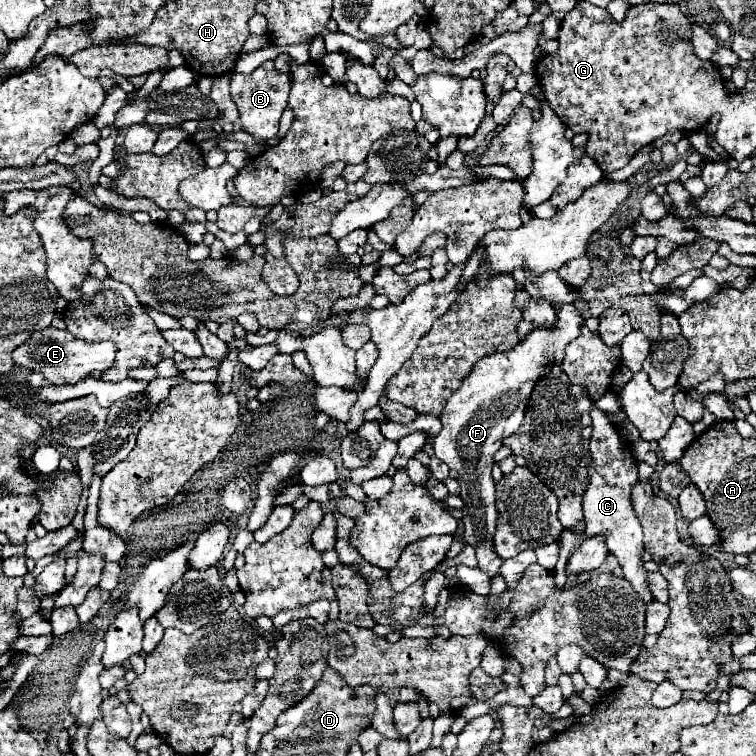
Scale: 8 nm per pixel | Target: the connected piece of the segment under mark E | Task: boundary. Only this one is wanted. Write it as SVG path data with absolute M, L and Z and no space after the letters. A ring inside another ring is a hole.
M46 327L44 331L32 333L28 343L22 343L20 347L16 347L14 363L20 367L26 367L30 371L42 373L44 379L50 381L52 385L66 385L66 383L72 385L72 383L78 383L80 379L84 379L86 375L90 375L94 371L102 373L102 371L106 371L106 367L112 367L114 351L116 351L116 345L112 341L86 343L86 341L78 341L66 329Z

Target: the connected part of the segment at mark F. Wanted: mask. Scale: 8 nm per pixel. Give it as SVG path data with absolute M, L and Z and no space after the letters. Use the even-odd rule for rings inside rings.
M564 303L556 307L556 327L532 329L516 347L480 359L480 363L472 367L460 389L450 395L440 415L442 431L432 437L436 457L450 469L458 471L460 497L464 501L464 541L476 549L478 567L490 579L500 575L502 563L496 551L492 551L492 537L496 535L498 517L494 481L490 475L494 453L500 449L504 437L520 429L534 385L544 377L544 373L548 373L548 367L560 365L564 361L564 347L580 335L582 325L582 313L574 307L574 303Z

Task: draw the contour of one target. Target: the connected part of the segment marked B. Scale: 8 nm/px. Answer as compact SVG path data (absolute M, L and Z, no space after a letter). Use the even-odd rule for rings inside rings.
M266 61L258 69L254 69L250 75L232 73L230 87L232 87L232 101L238 105L244 131L256 137L258 141L268 141L276 137L278 121L282 117L282 111L286 109L286 101L290 93L290 75L278 73L274 69L274 61Z

